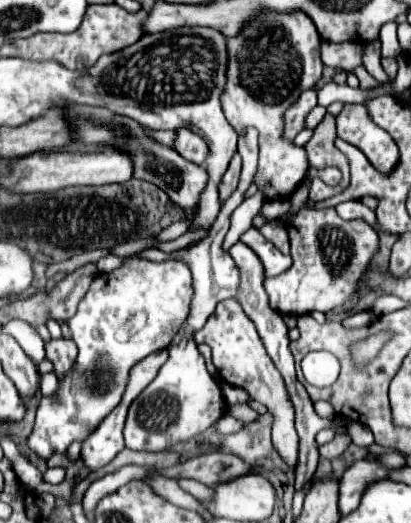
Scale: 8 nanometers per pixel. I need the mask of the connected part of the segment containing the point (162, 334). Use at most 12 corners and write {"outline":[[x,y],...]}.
{"outline":[[124,257],[67,320],[78,357],[28,447],[84,441],[192,301],[184,261]]}

